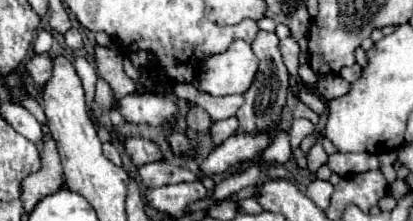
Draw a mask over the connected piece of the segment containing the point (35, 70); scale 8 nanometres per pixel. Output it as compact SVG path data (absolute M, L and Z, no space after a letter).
M42 53L42 55L34 55L28 63L26 63L26 69L28 73L34 77L34 81L38 85L44 85L50 75L52 75L52 59L48 57L48 53Z

